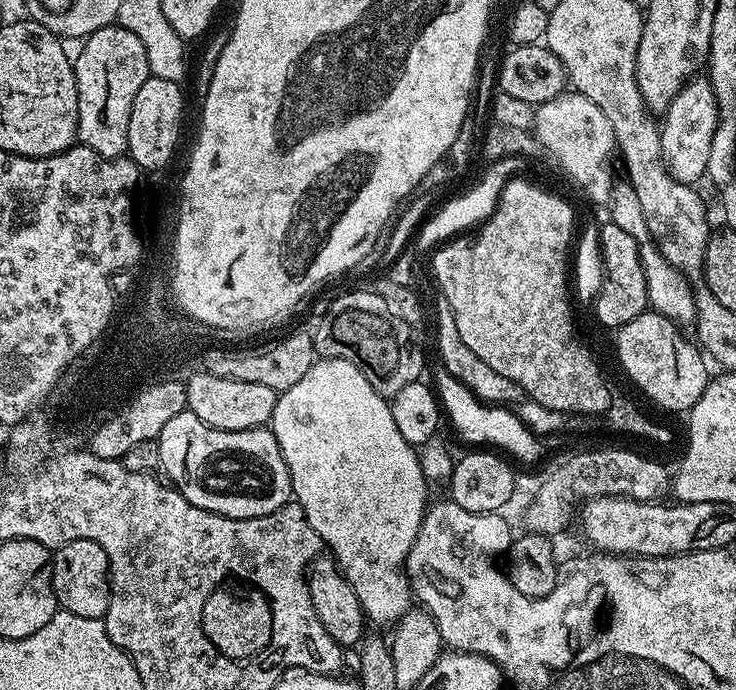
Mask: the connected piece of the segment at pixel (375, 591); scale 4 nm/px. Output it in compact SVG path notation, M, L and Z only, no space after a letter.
M320 358L317 359L315 364L310 366L310 370L306 370L306 374L302 374L299 382L294 382L294 386L290 386L290 390L277 395L270 427L274 438L278 442L278 446L282 450L282 458L288 467L290 482L292 483L292 496L295 503L302 506L310 526L314 526L314 530L318 534L323 547L336 557L336 563L340 565L344 576L350 582L354 594L358 594L358 602L362 606L365 617L371 623L373 620L376 624L395 625L414 604L412 588L408 584L408 577L403 567L404 561L407 560L410 550L414 546L414 538L424 521L424 513L430 507L430 499L428 500L430 485L427 478L422 474L422 466L420 465L417 449L413 445L408 444L406 438L402 438L402 433L398 431L398 426L394 426L394 414L389 401L385 397L380 396L378 390L374 390L374 386L370 386L370 382L366 382L366 374L362 374L362 370L358 370L358 366L350 366L350 362L345 360Z

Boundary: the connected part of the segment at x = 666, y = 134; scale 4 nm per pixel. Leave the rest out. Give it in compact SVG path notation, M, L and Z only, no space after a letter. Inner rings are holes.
M704 78L689 80L684 89L672 99L668 111L663 113L660 137L664 160L670 174L678 182L695 185L696 180L705 179L710 162L710 146L714 142L719 117L714 90Z

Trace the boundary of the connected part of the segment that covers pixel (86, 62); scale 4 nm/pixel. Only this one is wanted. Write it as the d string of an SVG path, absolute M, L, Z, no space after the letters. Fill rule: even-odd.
M120 23L88 32L86 38L88 41L74 56L78 86L78 140L108 160L114 160L127 153L130 106L134 106L142 82L151 76L150 65L141 39Z

